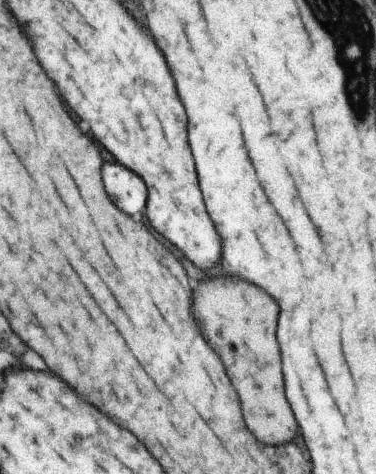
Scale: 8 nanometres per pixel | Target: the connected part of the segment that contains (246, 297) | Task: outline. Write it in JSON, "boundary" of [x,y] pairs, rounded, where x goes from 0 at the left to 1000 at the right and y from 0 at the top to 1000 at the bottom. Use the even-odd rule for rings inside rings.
{"boundary":[[[630,582],[551,586],[519,612],[519,671],[529,671],[529,688],[540,688],[540,705],[551,705],[561,730],[582,738],[582,751],[593,755],[604,785],[646,840],[646,869],[673,916],[689,916],[689,924],[715,937],[795,924],[795,916],[806,916],[795,907],[795,886],[785,886],[779,861],[758,840],[747,734],[737,717],[737,633],[721,629],[699,608],[684,608]]]}

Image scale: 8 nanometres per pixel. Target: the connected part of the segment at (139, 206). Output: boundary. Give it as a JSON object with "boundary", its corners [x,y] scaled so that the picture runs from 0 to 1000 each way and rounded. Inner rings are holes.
{"boundary":[[[285,342],[279,359],[274,359],[274,376],[279,376],[285,405],[295,409],[295,418],[306,418],[306,430],[327,447],[359,456],[386,443],[391,392],[386,392],[380,376],[370,376],[370,367],[359,367],[354,359],[343,359],[311,342]]]}

